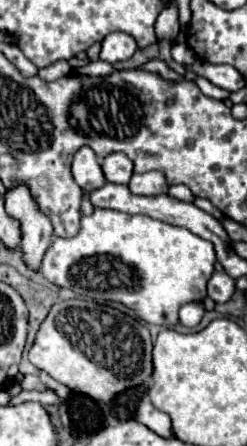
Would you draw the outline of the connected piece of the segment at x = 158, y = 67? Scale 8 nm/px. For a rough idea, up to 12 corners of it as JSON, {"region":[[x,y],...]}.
{"region":[[150,59],[140,69],[164,75],[168,83],[172,79],[184,81],[184,77],[172,71],[162,59]]}

